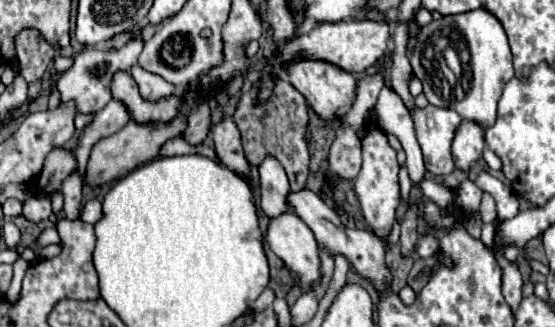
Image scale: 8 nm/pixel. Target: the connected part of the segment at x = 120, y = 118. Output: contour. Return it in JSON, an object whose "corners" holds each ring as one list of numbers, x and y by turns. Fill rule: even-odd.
{"corners":[[110,100,110,102,106,104,106,108,100,110,100,112,94,116,92,124,88,124,88,126,84,128,84,132,78,136,78,146,74,148,78,166,84,170,92,146,94,146,100,138,112,136,114,132,118,132,120,128,124,128,128,120,130,120,130,116,128,116,128,112,126,112,126,106,124,106,122,102,118,102,118,100]]}

